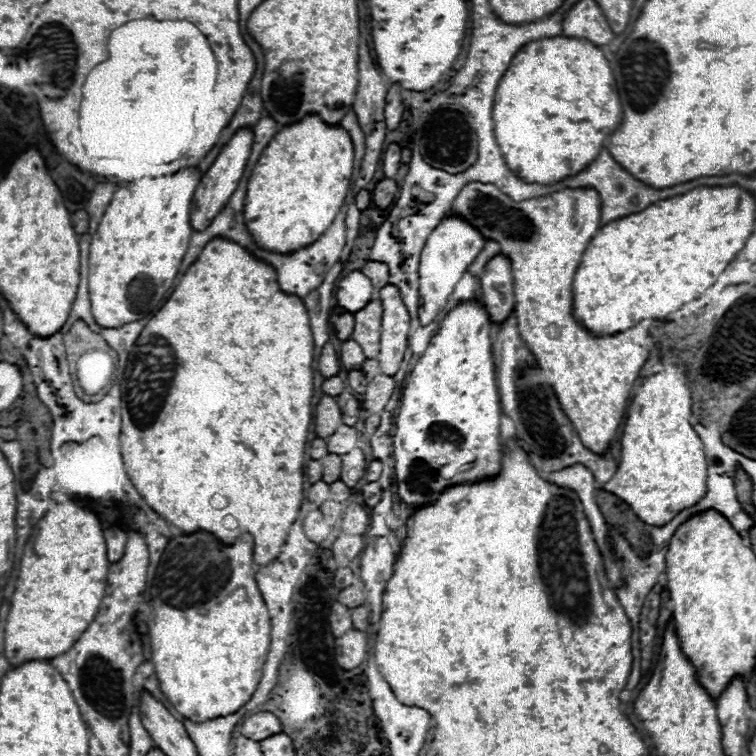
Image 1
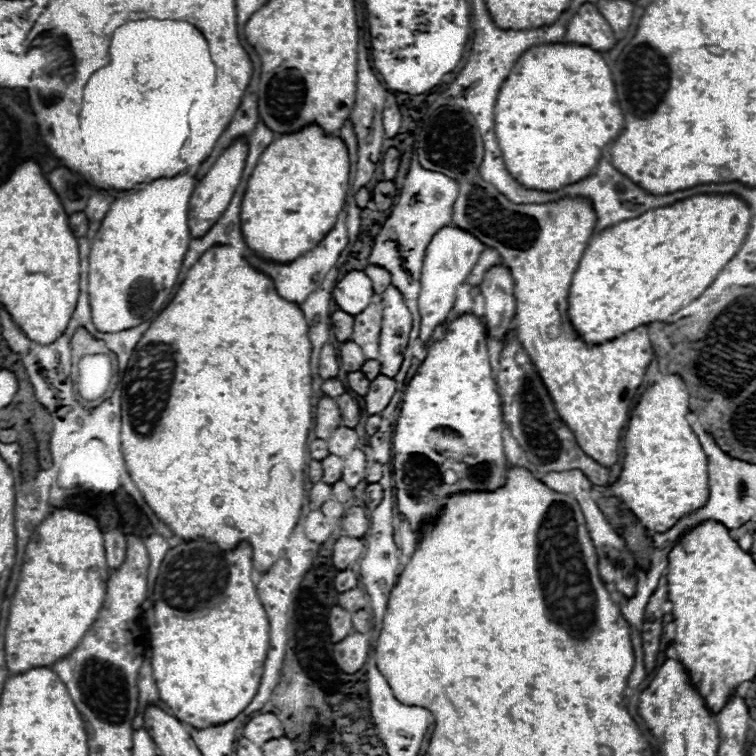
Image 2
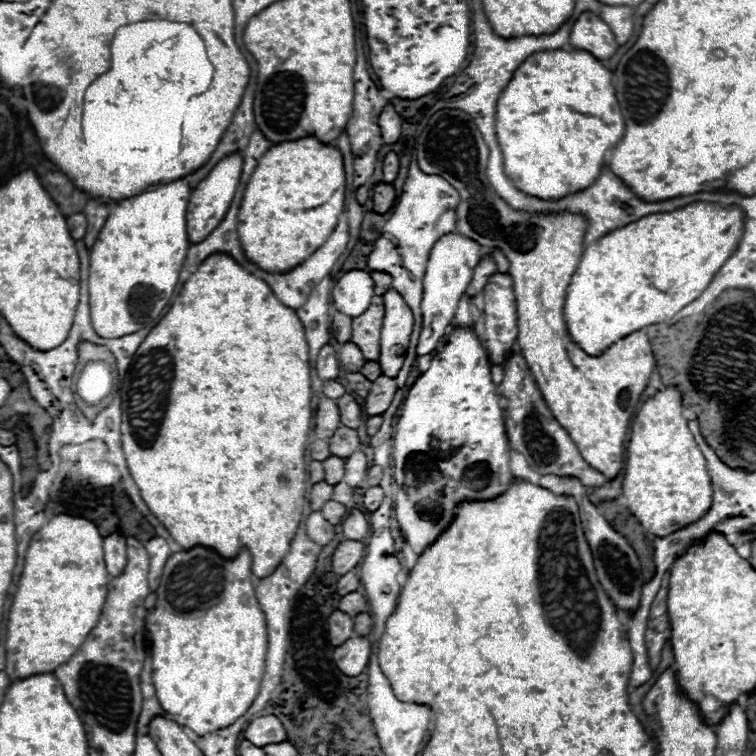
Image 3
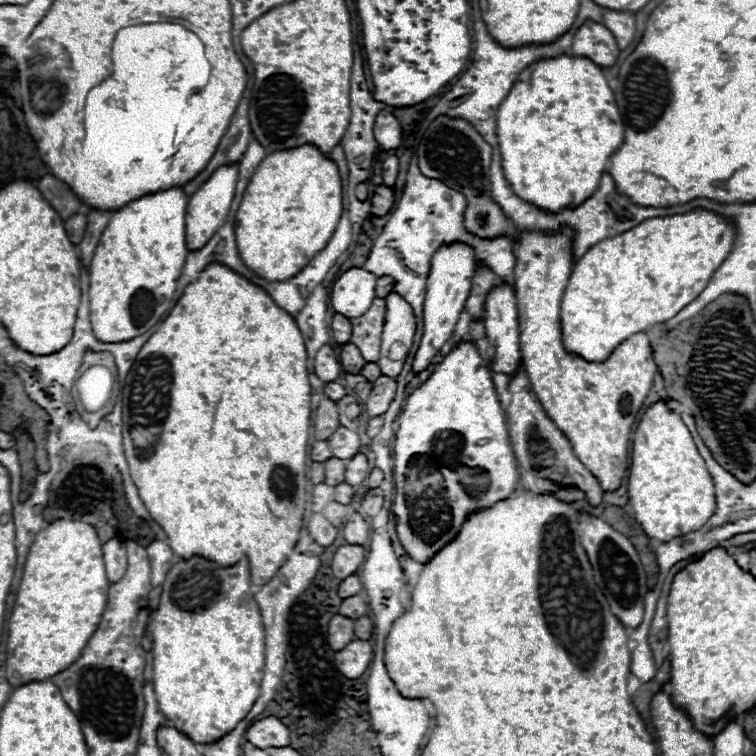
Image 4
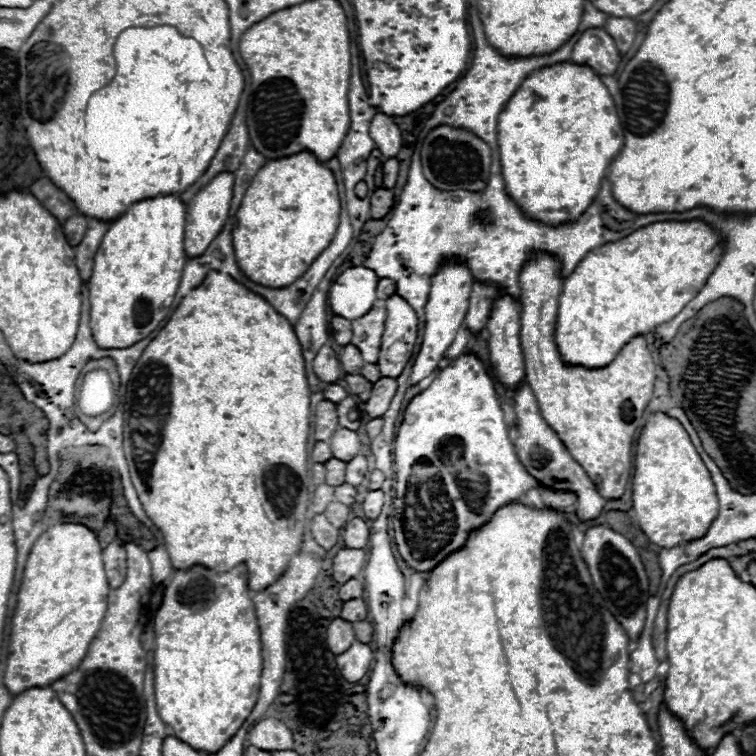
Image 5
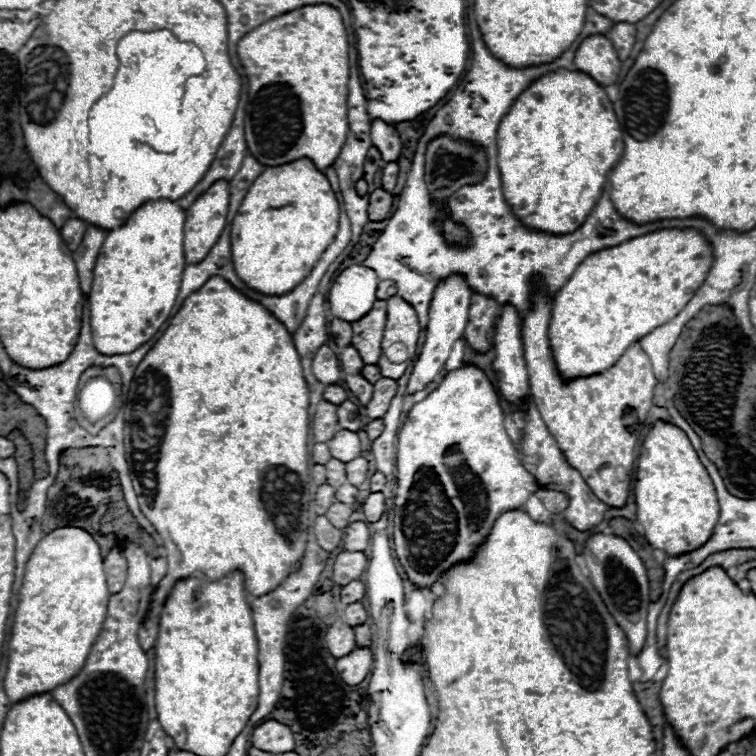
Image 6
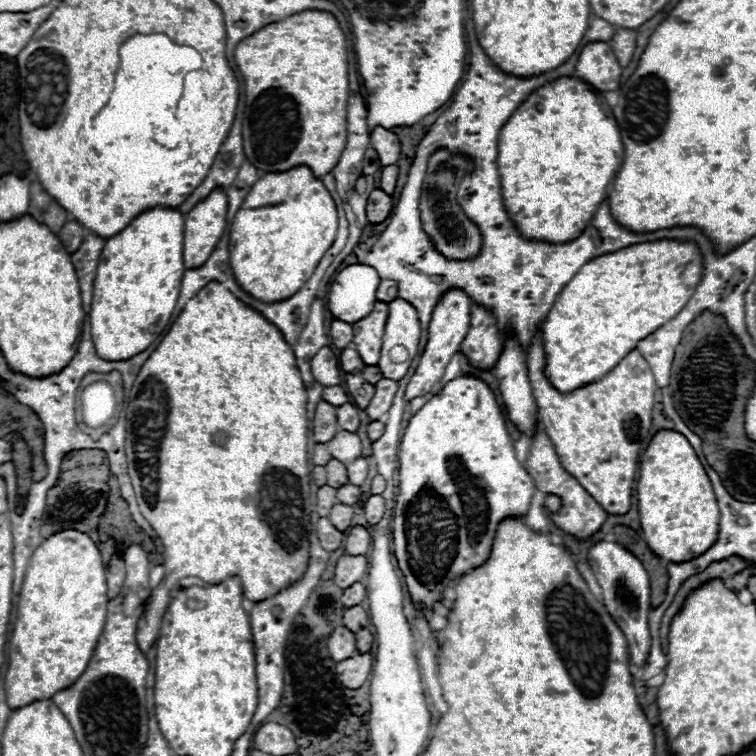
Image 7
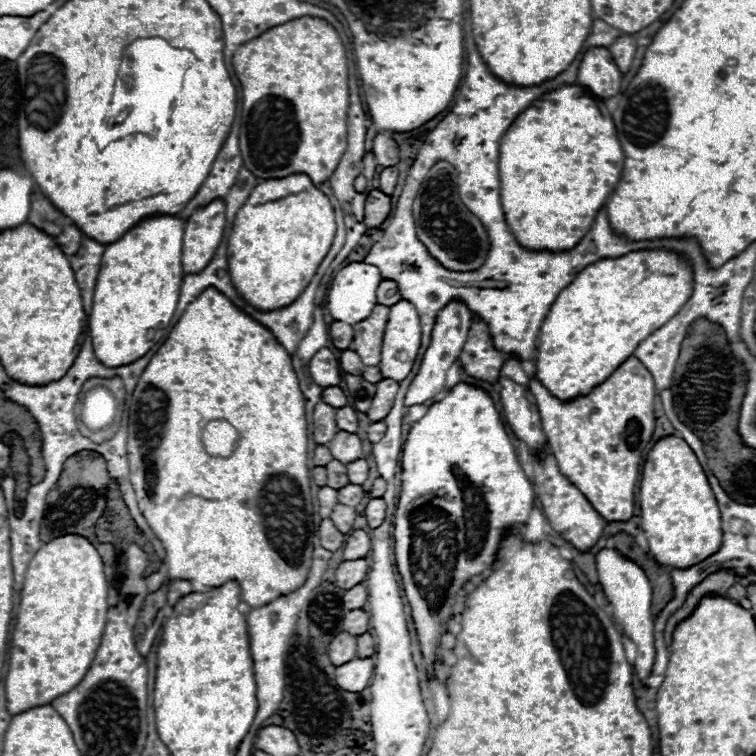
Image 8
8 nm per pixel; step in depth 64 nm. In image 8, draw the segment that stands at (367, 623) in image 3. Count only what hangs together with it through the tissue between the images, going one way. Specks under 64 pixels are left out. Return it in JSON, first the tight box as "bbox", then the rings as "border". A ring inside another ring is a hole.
{"bbox":[356,632,376,656],"border":[[[366,632],[366,634],[358,636],[356,640],[358,640],[358,646],[360,646],[360,650],[358,650],[358,656],[370,656],[370,654],[374,652],[374,646],[376,646],[376,642],[374,642],[374,638],[372,638],[372,634],[370,634],[370,632]]]}

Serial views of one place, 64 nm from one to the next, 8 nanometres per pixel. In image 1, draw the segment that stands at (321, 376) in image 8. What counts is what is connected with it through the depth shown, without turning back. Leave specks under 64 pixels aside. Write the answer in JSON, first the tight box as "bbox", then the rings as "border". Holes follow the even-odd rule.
{"bbox":[318,344,340,378],"border":[[[326,344],[322,348],[322,354],[320,354],[320,362],[318,362],[318,372],[324,376],[324,378],[330,378],[330,376],[336,376],[340,372],[340,360],[338,360],[338,352],[332,344]]]}

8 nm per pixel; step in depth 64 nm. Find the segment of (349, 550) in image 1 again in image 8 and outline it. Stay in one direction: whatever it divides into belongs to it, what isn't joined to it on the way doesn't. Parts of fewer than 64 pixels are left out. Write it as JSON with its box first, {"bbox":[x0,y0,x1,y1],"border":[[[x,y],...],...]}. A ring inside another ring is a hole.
{"bbox":[336,558,368,590],"border":[[[364,558],[358,560],[344,560],[336,568],[336,584],[344,590],[360,584],[366,578],[368,572],[368,562]]]}

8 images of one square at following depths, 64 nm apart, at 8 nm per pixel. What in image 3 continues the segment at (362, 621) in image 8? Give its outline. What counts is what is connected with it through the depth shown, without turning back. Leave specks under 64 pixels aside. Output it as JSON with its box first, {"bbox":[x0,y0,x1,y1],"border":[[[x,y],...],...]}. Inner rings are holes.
{"bbox":[340,590,368,616],"border":[[[356,590],[356,592],[346,594],[346,596],[342,596],[342,598],[340,598],[340,610],[344,610],[346,614],[356,616],[356,614],[360,614],[360,612],[368,610],[368,602],[366,602],[364,594],[362,594],[360,590]]]}

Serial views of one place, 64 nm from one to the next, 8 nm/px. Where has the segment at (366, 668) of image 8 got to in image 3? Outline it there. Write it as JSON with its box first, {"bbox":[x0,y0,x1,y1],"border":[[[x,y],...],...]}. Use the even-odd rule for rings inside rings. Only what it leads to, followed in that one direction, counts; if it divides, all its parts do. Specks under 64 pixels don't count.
{"bbox":[334,636,372,676],"border":[[[352,636],[344,646],[334,648],[334,662],[340,672],[346,676],[358,676],[370,660],[372,654],[372,644],[364,636]]]}

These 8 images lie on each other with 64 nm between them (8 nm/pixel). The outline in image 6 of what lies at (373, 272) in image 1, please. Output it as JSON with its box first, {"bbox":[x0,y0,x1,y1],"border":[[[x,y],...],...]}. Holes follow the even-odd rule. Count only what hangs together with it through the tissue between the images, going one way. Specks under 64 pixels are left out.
{"bbox":[376,280,396,300],"border":[[[382,280],[380,286],[378,286],[376,296],[378,296],[380,300],[388,300],[388,298],[392,298],[394,294],[396,294],[396,284],[394,284],[392,280]]]}

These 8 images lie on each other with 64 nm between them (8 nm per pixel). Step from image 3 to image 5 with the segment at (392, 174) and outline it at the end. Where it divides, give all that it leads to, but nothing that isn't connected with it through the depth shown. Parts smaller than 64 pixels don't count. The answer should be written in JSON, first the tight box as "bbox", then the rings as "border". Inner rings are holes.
{"bbox":[384,158,398,188],"border":[[[388,158],[384,162],[384,188],[394,188],[396,184],[396,176],[398,176],[398,160],[396,158]]]}

